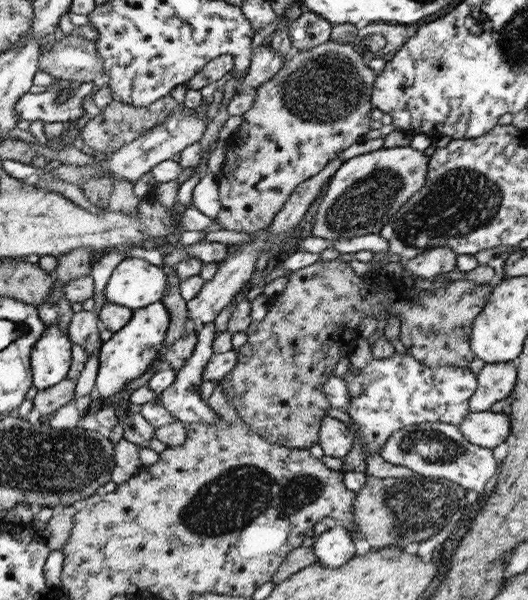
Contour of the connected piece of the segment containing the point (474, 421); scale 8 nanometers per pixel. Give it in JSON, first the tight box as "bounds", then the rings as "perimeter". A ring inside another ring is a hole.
{"bounds":[458,410,511,448],"perimeter":[[[491,410],[470,413],[458,427],[463,437],[471,444],[483,448],[495,448],[506,442],[511,434],[511,417]]]}

